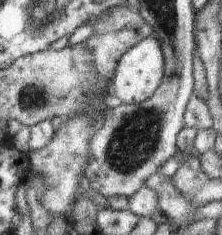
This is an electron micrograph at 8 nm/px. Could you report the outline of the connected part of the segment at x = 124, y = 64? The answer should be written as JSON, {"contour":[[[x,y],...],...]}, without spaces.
{"contour":[[[152,35],[135,43],[118,60],[110,81],[111,93],[120,99],[122,104],[139,104],[152,97],[164,77],[164,54],[160,42]]]}

